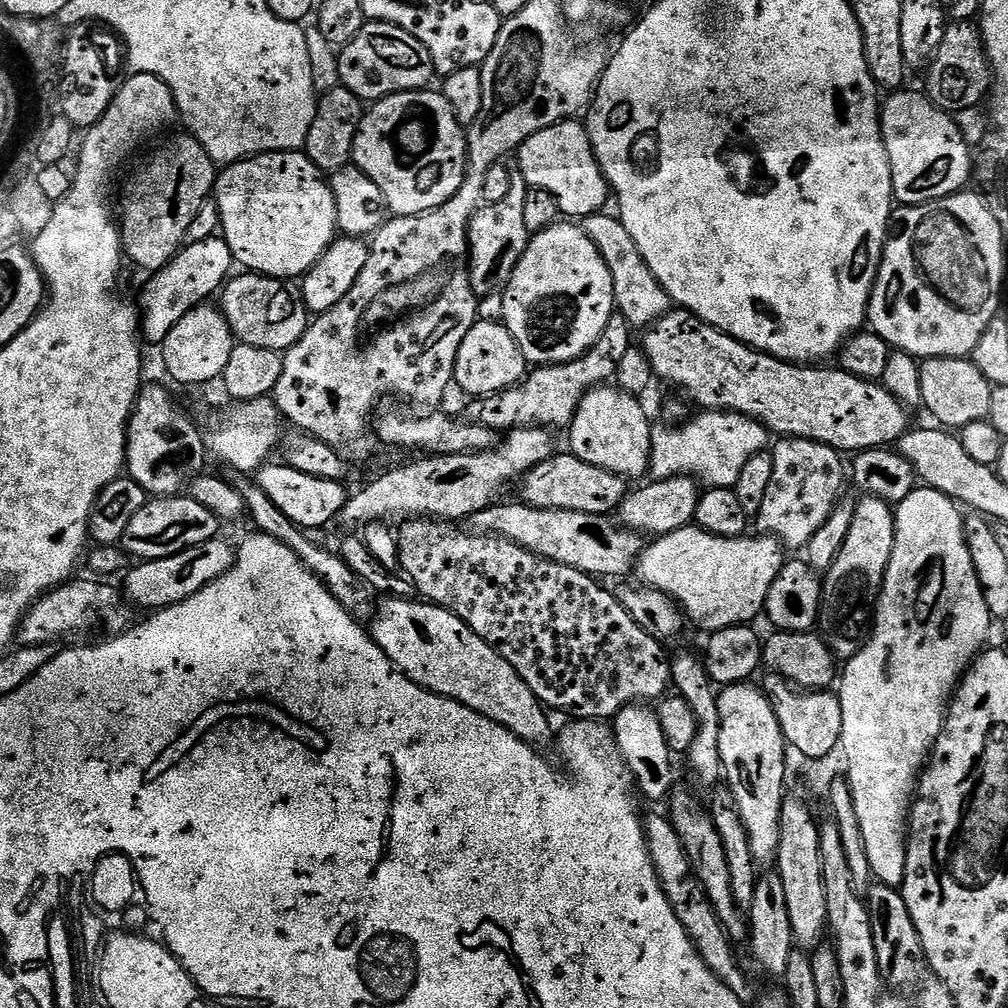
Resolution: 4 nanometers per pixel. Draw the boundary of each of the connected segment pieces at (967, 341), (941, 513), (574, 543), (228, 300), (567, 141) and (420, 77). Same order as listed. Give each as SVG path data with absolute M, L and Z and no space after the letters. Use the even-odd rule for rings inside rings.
M961 190L952 196L931 200L925 204L909 204L897 207L892 213L888 241L884 243L882 262L878 266L878 274L868 303L867 323L870 325L871 331L882 337L887 342L889 349L905 352L917 358L930 356L971 357L982 338L982 334L990 326L990 322L997 319L999 313L996 311L1000 308L1000 291L1004 288L1004 240L1006 240L1006 234L998 226L994 214L990 214L984 200L971 190Z
M917 486L907 498L895 505L896 537L894 538L894 550L890 554L890 566L886 570L884 585L880 591L880 601L876 603L876 614L872 626L872 635L864 643L858 655L843 665L842 675L838 680L838 695L842 706L842 738L840 748L848 759L848 773L846 779L852 797L854 798L854 810L858 810L858 822L862 826L862 838L866 842L866 858L870 858L870 870L873 877L879 883L899 889L904 883L906 874L906 854L908 853L908 829L910 827L910 809L914 803L914 797L918 787L918 781L931 757L932 747L944 729L944 720L948 716L948 706L952 703L952 697L968 671L973 660L980 655L982 649L988 643L988 634L994 628L994 618L988 613L984 591L978 580L974 562L970 556L968 543L964 540L965 517L960 516L961 509L956 501L946 494L927 486Z
M497 502L491 504L486 510L481 512L475 512L473 516L470 517L470 528L471 531L477 534L491 534L493 536L503 536L505 540L512 540L518 546L522 546L526 550L530 550L534 554L538 554L542 558L547 560L553 560L558 562L562 566L570 566L574 570L579 572L585 572L586 575L593 578L604 578L600 576L624 576L633 571L636 566L637 560L640 558L641 552L644 551L646 547L646 540L641 533L633 532L631 528L626 528L621 526L615 519L609 518L608 516L599 516L598 514L582 514L581 512L575 512L574 510L542 510L541 508L535 508L529 504L523 502L515 502L516 504L504 504L505 502Z
M255 274L233 275L225 283L222 289L224 304L222 311L232 328L232 335L237 341L250 346L262 346L266 350L274 350L278 353L285 353L293 348L302 338L310 323L310 313L306 302L303 300L301 289L295 283L286 280L275 280L272 276L257 276Z
M570 119L550 126L534 134L518 149L518 170L529 188L541 188L546 194L554 194L561 213L568 218L595 216L610 200L608 180L596 160L588 129L583 123L576 123L580 122Z
M373 21L365 23L364 28L345 48L339 49L340 56L340 80L339 83L359 96L365 102L375 102L391 96L394 93L406 91L419 91L425 89L431 79L435 79L435 68L429 51L422 42L419 42L412 34L407 34L400 27L393 24Z

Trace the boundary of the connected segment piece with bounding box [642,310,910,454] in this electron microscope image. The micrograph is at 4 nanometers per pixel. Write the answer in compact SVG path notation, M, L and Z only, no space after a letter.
M673 310L657 320L643 333L642 347L650 362L655 379L669 380L680 392L685 392L700 410L736 412L764 425L777 437L797 436L825 444L841 454L864 452L867 448L895 445L909 431L909 409L900 404L894 394L886 391L883 383L863 380L845 372L839 366L801 366L768 356L756 348L738 342L733 336L719 332L705 324L693 312Z

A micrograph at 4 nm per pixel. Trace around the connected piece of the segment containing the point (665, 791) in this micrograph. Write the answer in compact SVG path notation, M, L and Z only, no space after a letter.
M644 702L628 704L617 716L612 717L610 727L616 737L616 745L632 771L639 795L643 799L645 796L648 800L667 801L677 783L676 768L672 765L674 753L666 742L666 734L662 734L662 722L658 720L656 708Z

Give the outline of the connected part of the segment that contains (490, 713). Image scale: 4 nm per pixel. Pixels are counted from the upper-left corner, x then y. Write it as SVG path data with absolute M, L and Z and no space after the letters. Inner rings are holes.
M388 600L375 609L370 620L372 639L398 671L427 692L456 700L490 718L490 722L498 722L498 726L510 730L527 744L541 746L546 743L552 736L549 713L530 686L522 682L518 670L478 638L462 618L436 604L416 600Z

